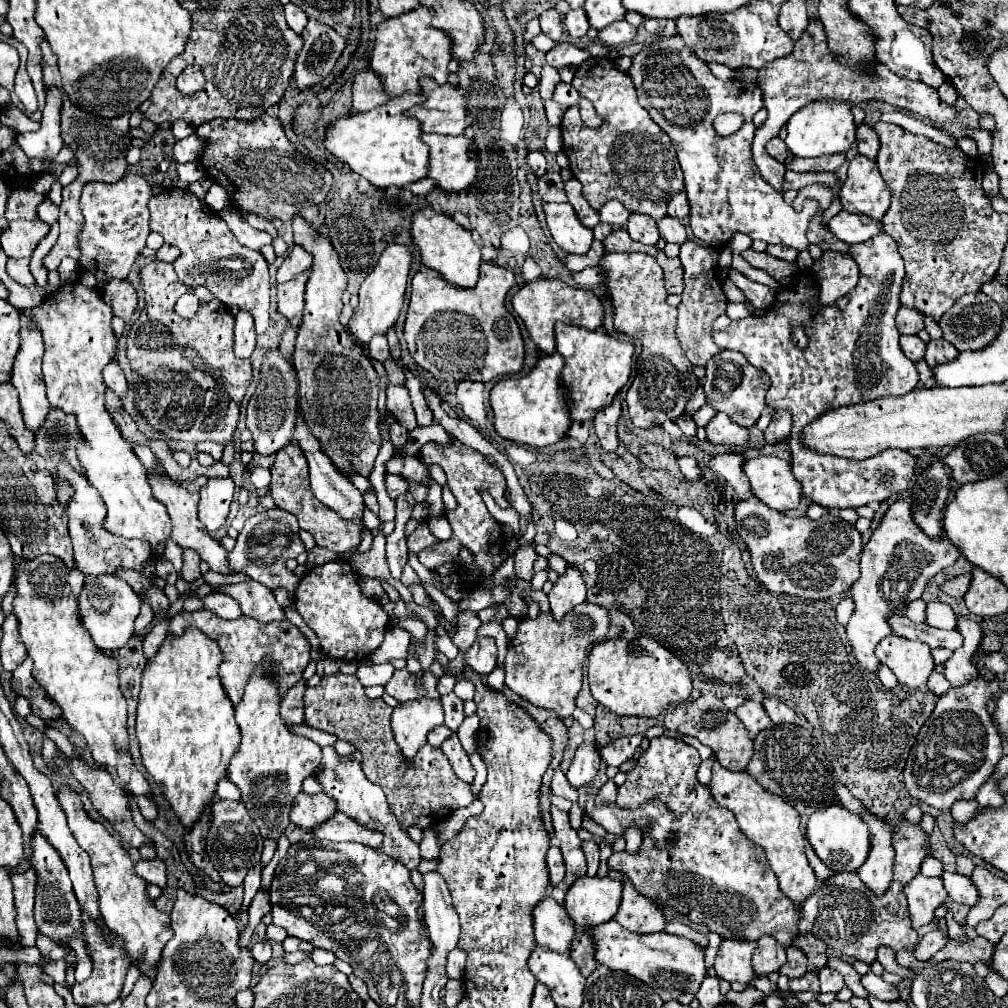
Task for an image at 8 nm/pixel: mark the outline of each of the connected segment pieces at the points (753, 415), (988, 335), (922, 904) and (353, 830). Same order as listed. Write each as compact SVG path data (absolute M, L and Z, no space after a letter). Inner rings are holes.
M719 351L707 365L705 365L705 379L703 379L703 389L707 395L707 403L717 409L727 413L737 425L741 427L751 427L757 423L761 411L765 409L765 395L769 391L769 375L757 367L753 367L745 355L737 351Z
M979 291L979 293L963 295L949 311L945 311L939 325L943 329L943 337L947 337L947 341L953 343L959 351L975 351L995 339L997 331L1001 329L1001 319L1003 319L1001 307L993 299L989 299L985 293Z
M915 875L903 889L909 903L909 917L915 929L931 923L933 911L947 901L941 877Z
M339 811L331 819L317 825L311 831L311 835L315 839L353 841L353 843L361 843L367 847L379 847L379 843L381 843L381 835L377 835L377 831L369 831L367 827L361 827L357 821L349 819L347 815L341 815Z

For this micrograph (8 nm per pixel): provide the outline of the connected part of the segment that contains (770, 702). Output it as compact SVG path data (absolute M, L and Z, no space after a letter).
M765 697L763 707L773 723L793 723L793 719L795 719L795 711L777 699Z

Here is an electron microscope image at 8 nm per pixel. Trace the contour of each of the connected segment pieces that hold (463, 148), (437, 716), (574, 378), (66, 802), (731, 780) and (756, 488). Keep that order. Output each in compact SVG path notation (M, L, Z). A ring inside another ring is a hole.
M421 135L421 141L429 147L429 173L427 177L437 181L437 187L445 193L459 193L467 189L477 177L477 151L471 139L465 135L449 137L449 135Z
M429 671L423 675L423 689L423 699L407 701L393 709L391 725L395 741L405 757L413 757L427 743L427 733L443 723L443 707L437 693L437 679Z
M561 321L555 323L555 341L557 353L565 359L565 367L561 371L561 387L565 387L563 391L567 393L571 421L583 423L587 419L595 419L601 409L613 403L613 397L629 381L633 345L629 341L613 339L607 333L589 331Z
M63 787L59 793L59 803L67 815L67 823L69 823L73 837L91 857L95 887L99 893L101 915L105 917L107 927L117 935L117 939L123 941L123 949L127 951L131 963L137 963L139 971L153 981L155 967L161 961L161 951L163 951L165 943L173 937L173 929L169 927L171 925L169 915L155 909L153 899L145 891L147 881L139 879L139 875L133 871L133 863L129 859L129 853L121 847L121 841L115 839L105 829L103 823L93 821L85 813L79 795L73 793L69 787Z
M717 761L713 765L709 791L721 807L727 807L729 811L735 813L741 833L751 843L765 849L769 867L777 875L779 889L793 903L803 903L813 893L817 877L805 857L805 841L803 841L803 833L799 829L797 811L793 811L793 807L789 807L783 799L777 799L777 795L769 795L767 791L763 791L763 787L747 771L733 773L733 771L721 767Z
M763 455L745 461L743 471L751 483L753 495L757 495L767 507L775 511L797 509L803 497L801 483L791 471L789 461L775 455Z

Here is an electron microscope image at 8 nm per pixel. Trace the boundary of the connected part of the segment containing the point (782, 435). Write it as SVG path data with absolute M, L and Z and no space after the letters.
M775 411L773 421L765 429L765 441L767 443L785 441L791 433L791 425L793 425L793 417L791 417L789 411Z

